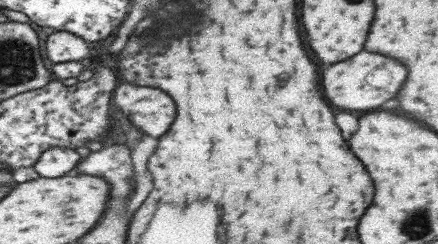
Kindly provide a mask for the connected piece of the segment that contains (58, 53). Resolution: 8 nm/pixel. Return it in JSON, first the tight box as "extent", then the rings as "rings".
{"extent":[44,32,88,64],"rings":[[[54,32],[44,42],[46,58],[50,58],[52,64],[62,62],[80,62],[84,56],[88,56],[88,48],[84,44],[84,38],[78,38],[70,32]]]}

